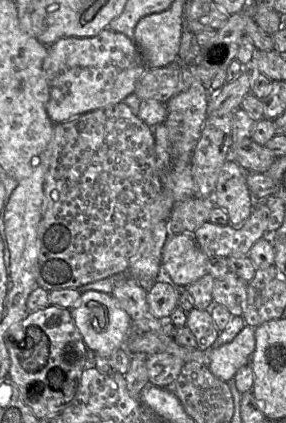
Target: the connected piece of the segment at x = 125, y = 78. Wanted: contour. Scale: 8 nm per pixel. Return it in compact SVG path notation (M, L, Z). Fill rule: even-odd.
M110 28L102 30L94 37L67 37L58 39L48 46L43 70L49 86L50 98L46 105L49 118L62 123L82 114L123 102L134 93L139 79L147 70L144 58L134 41Z

